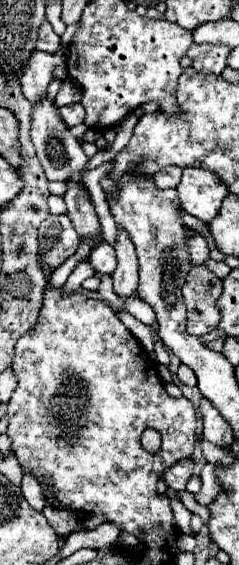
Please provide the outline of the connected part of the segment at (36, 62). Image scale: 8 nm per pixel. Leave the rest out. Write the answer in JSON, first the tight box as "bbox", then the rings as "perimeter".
{"bbox":[19,47,67,103],"perimeter":[[[59,47],[55,53],[43,53],[43,51],[33,51],[31,59],[25,63],[19,81],[23,87],[23,95],[35,103],[39,95],[45,95],[47,85],[51,83],[53,69],[57,65],[65,65],[67,61],[67,49]]]}

